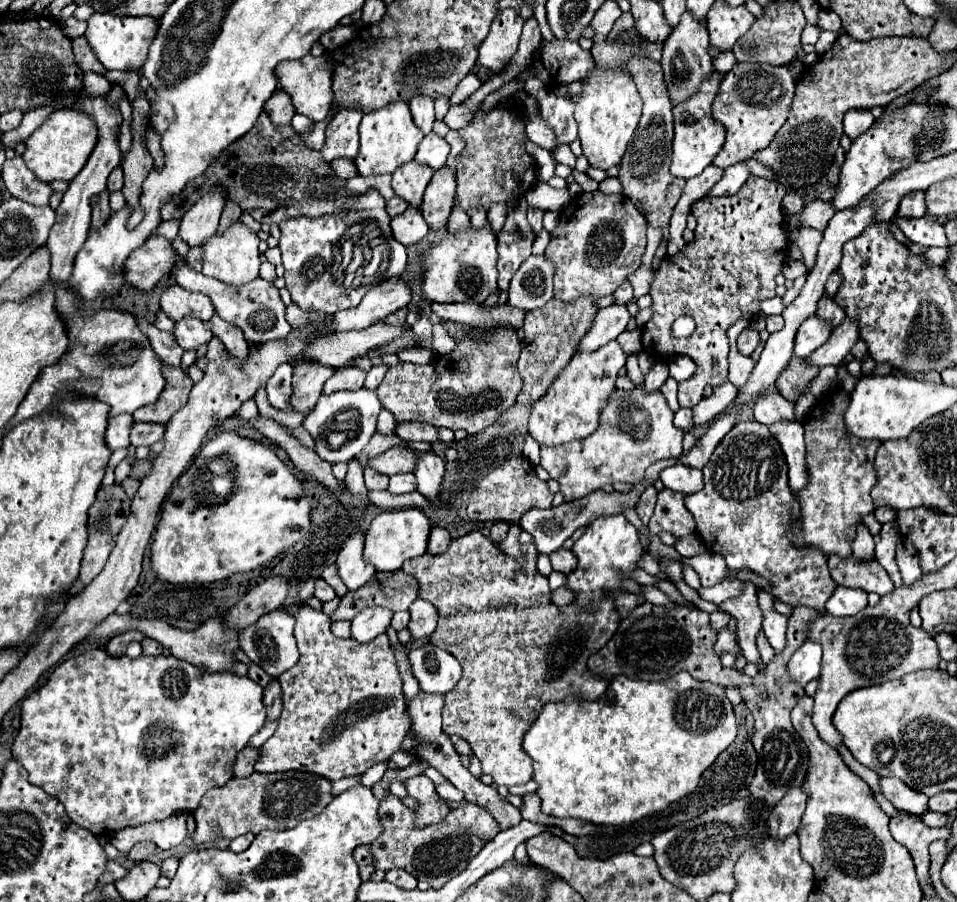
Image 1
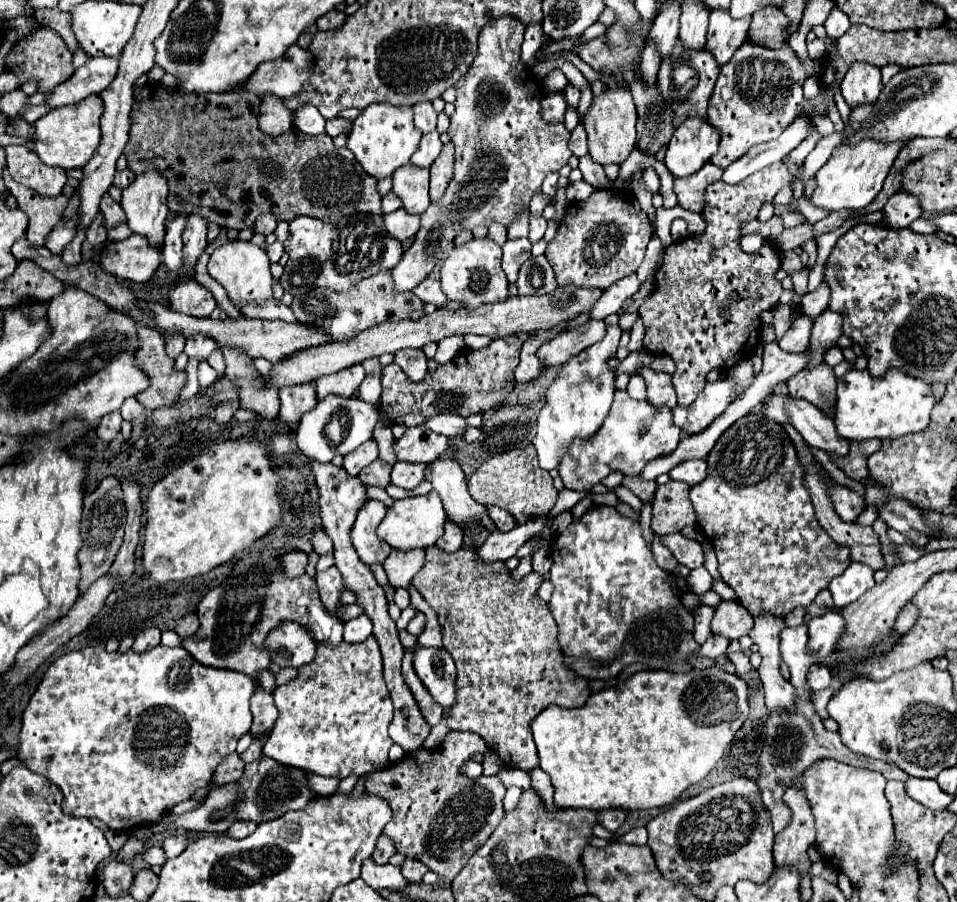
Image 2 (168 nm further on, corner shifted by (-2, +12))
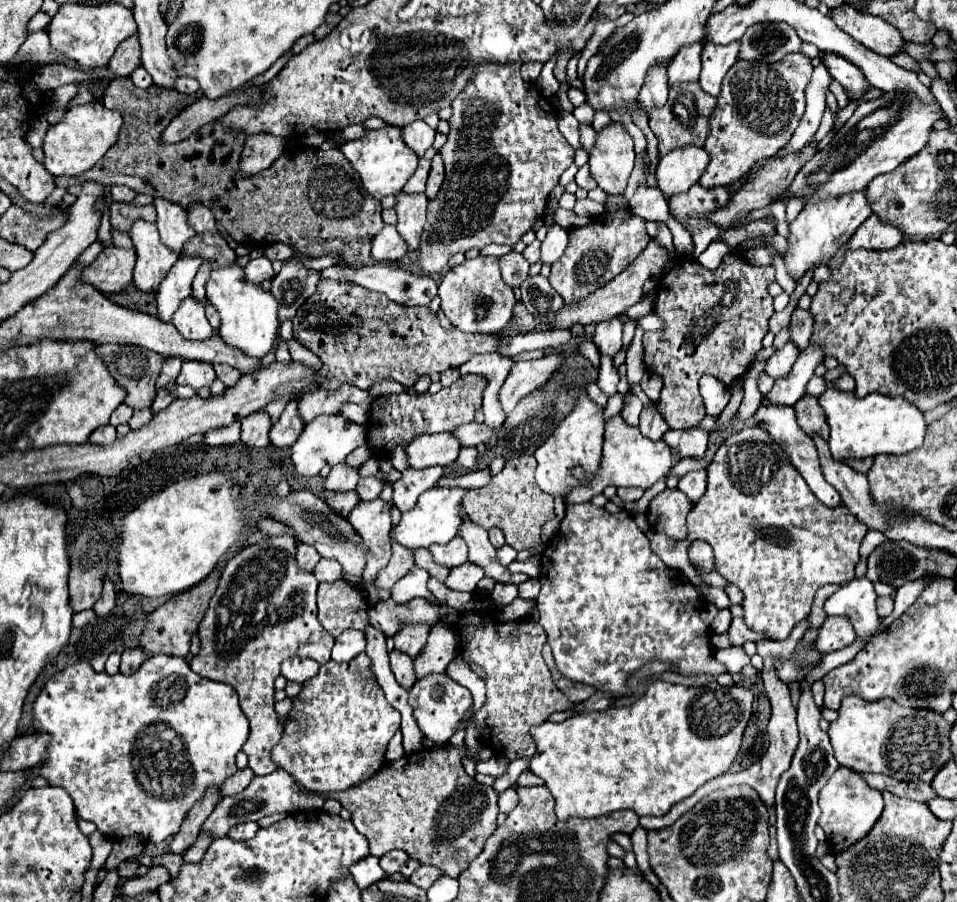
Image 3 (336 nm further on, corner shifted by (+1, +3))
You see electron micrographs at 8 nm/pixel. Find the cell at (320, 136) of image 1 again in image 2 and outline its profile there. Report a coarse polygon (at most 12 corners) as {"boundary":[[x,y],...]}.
{"boundary":[[347,118],[327,120],[327,134],[335,138],[347,134],[353,122]]}

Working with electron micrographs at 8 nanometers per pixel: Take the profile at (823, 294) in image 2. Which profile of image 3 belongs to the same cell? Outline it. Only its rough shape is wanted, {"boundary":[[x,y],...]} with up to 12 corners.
{"boundary":[[810,311],[792,313],[790,341],[804,349],[814,333]]}

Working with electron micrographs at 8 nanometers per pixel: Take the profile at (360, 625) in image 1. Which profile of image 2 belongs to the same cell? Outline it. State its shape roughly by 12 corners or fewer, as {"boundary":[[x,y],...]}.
{"boundary":[[363,614],[345,622],[343,640],[365,642],[373,632],[371,620]]}

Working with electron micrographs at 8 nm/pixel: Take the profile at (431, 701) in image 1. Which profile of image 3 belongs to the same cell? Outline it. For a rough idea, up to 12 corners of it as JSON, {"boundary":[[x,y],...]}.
{"boundary":[[398,649],[390,653],[396,681],[410,689],[416,681],[414,659]]}

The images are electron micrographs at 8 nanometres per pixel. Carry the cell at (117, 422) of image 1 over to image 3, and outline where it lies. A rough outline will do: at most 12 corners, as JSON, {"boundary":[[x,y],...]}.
{"boundary":[[98,427],[90,435],[94,445],[110,445],[116,427]]}

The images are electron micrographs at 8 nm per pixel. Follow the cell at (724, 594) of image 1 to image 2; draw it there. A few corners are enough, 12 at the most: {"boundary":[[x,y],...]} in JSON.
{"boundary":[[743,416],[691,488],[753,616],[851,564],[817,524],[781,424]]}

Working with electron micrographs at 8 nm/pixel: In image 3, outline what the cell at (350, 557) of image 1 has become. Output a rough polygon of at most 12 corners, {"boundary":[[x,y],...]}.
{"boundary":[[360,501],[348,521],[366,547],[362,577],[390,559],[390,505]]}

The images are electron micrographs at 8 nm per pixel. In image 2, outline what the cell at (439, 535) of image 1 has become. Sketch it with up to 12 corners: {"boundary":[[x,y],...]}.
{"boundary":[[447,522],[437,546],[457,552],[463,546],[463,530]]}

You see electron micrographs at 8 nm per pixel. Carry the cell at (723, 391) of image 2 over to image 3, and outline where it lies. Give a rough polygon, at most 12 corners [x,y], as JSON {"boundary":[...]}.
{"boundary":[[666,431],[662,437],[680,457],[700,457],[710,431]]}

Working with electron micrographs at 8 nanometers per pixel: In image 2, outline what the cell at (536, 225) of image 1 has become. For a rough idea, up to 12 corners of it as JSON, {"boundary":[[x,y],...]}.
{"boundary":[[543,216],[531,218],[529,240],[539,242],[547,230]]}

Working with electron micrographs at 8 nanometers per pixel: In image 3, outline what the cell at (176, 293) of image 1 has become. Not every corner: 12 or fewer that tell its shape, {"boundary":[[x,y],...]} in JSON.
{"boundary":[[194,297],[182,301],[172,325],[186,339],[214,335],[204,305]]}

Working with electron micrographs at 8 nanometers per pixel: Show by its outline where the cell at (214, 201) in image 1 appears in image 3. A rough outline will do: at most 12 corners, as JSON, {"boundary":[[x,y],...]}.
{"boundary":[[180,255],[156,291],[158,317],[170,321],[192,295],[202,257]]}

